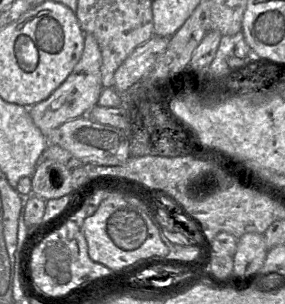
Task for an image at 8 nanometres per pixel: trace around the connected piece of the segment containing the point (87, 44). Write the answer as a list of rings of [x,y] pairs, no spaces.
[[[83,33],[83,53],[66,80],[45,100],[29,108],[29,114],[40,131],[47,135],[63,123],[87,115],[97,104],[102,91],[101,76],[102,56],[96,39],[88,33]]]

